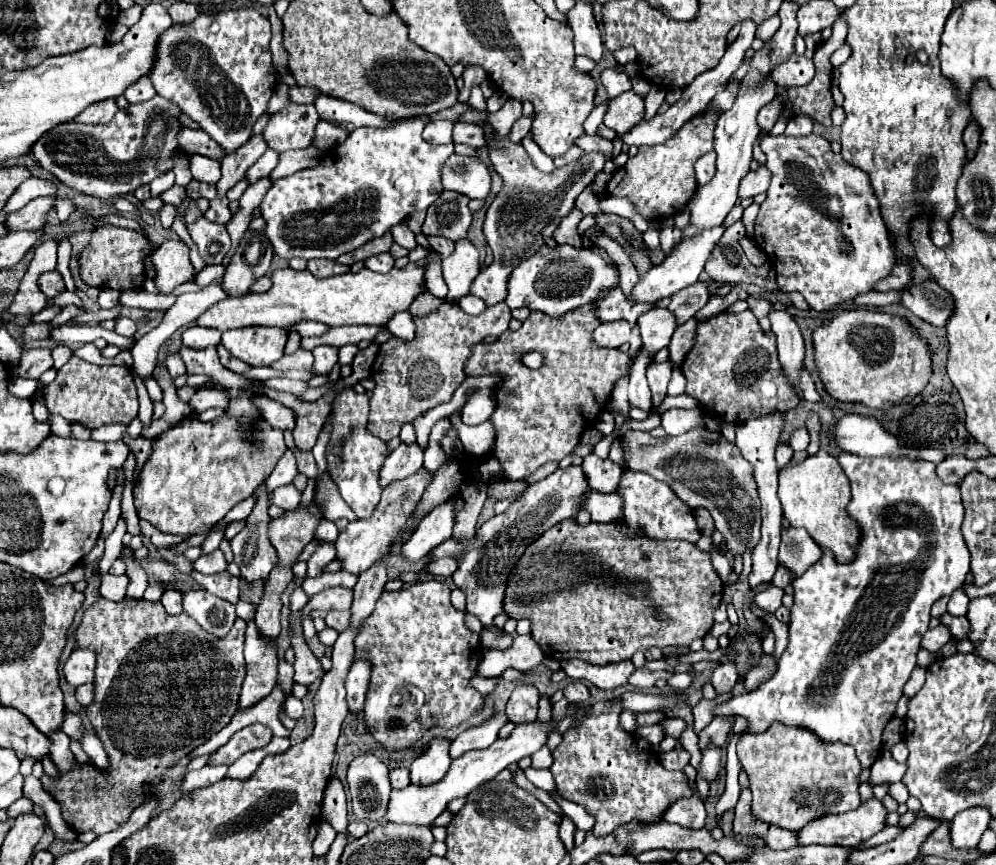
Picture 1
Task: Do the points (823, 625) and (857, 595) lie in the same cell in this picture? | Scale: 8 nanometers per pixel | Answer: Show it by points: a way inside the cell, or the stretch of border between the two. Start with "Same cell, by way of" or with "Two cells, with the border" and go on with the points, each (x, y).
Same cell, by way of (839, 609)

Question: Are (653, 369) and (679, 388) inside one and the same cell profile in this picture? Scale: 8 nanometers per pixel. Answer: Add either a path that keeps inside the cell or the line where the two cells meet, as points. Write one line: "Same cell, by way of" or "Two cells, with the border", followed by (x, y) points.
Two cells, with the border (667, 395), (667, 387), (671, 379), (672, 370), (675, 368)

